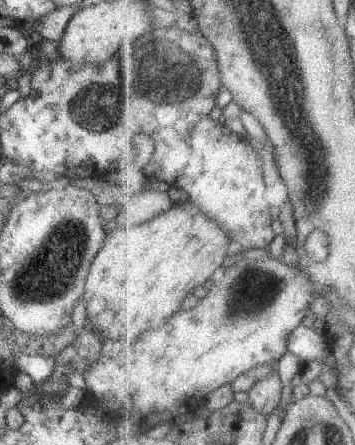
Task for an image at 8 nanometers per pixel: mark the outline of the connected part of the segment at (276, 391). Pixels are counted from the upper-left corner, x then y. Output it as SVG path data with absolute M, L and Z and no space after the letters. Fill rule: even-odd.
M275 372L261 380L253 390L251 390L249 402L253 403L255 410L259 410L262 414L273 414L279 408L281 404L281 398L283 398L283 380L281 380L281 374Z

